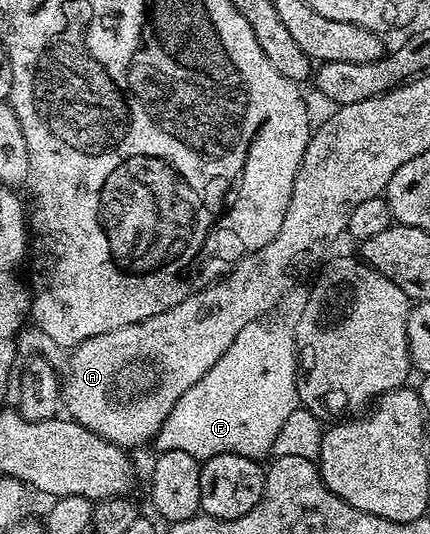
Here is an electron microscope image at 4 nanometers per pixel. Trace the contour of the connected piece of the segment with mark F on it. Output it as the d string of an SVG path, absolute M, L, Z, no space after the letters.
M291 317L280 318L269 326L264 322L267 321L246 324L218 364L194 388L182 392L156 434L157 451L187 452L201 460L219 454L241 454L260 460L271 451L282 424L298 407L296 324Z

